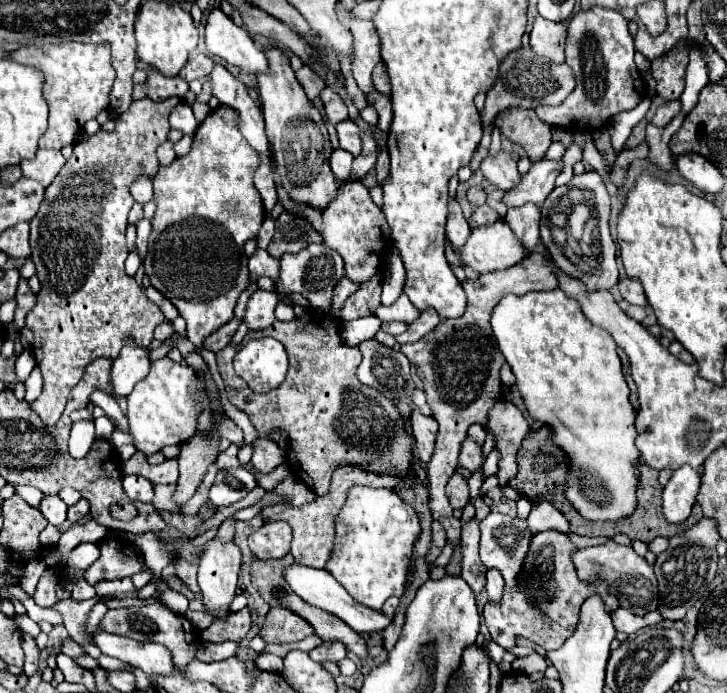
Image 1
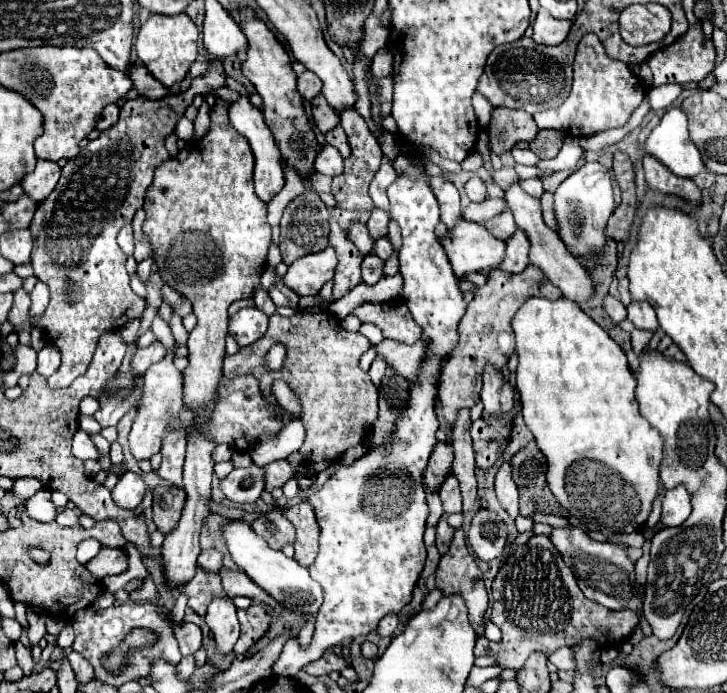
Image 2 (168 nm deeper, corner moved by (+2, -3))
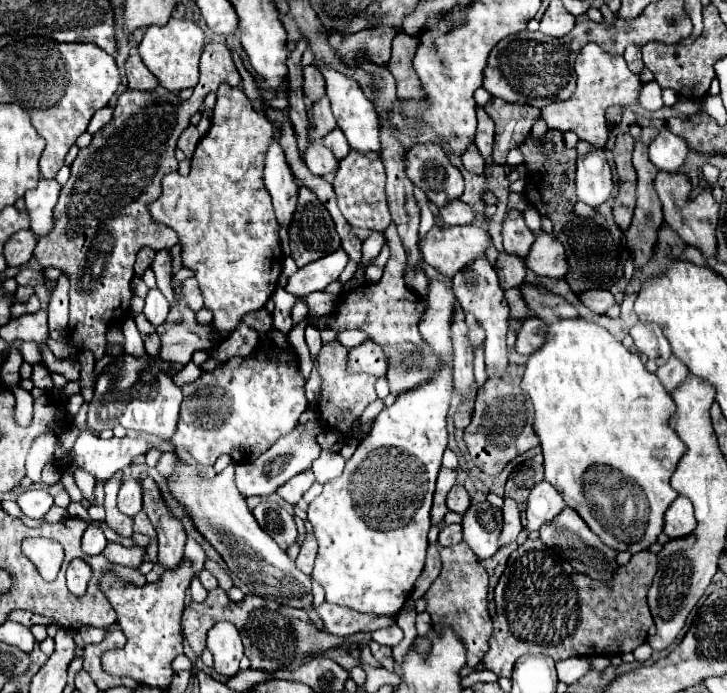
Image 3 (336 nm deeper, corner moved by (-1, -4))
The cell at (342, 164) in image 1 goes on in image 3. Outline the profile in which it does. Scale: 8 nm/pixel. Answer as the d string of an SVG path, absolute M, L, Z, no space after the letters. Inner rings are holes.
M310 143L308 149L304 151L302 159L304 159L306 167L310 169L310 173L320 175L320 177L324 177L326 173L336 171L336 167L338 167L336 157L334 157L332 151L330 151L328 147L324 147L322 143Z

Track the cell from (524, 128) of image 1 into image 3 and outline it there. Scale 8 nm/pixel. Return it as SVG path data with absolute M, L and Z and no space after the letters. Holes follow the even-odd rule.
M492 97L484 109L496 123L492 157L498 165L504 165L508 151L518 147L528 137L532 125L540 119L540 109L530 105L514 105L496 97Z

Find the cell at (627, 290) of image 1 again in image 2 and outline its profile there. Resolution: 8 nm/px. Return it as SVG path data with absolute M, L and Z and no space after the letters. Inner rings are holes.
M631 302L627 306L627 318L637 328L643 328L643 330L653 330L655 332L659 328L657 318L655 318L655 310L647 302Z

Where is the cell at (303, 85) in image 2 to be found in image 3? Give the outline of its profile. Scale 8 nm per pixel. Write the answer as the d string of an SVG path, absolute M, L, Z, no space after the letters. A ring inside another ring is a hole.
M308 65L304 67L304 95L310 99L310 101L318 101L320 97L326 95L326 85L324 85L324 77L322 73L314 67L314 65Z

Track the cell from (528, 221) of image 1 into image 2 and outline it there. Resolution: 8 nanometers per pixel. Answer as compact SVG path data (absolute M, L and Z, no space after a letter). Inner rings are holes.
M517 228L515 234L507 240L505 260L499 268L507 272L521 272L527 266L529 266L529 240L527 234L521 228Z

